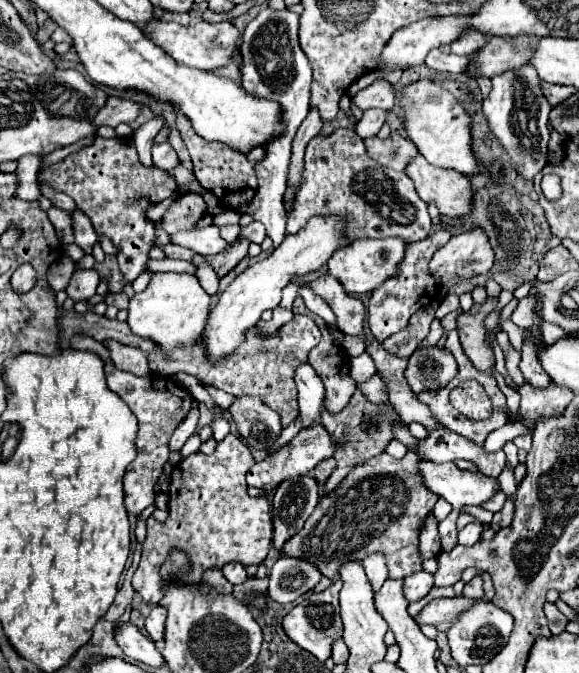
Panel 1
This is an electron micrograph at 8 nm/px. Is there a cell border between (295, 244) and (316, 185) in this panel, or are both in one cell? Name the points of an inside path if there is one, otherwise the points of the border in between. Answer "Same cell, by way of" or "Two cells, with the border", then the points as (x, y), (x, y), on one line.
Two cells, with the border (287, 234), (296, 235), (314, 217), (330, 218), (337, 216), (343, 222), (341, 236), (345, 240), (351, 240)

